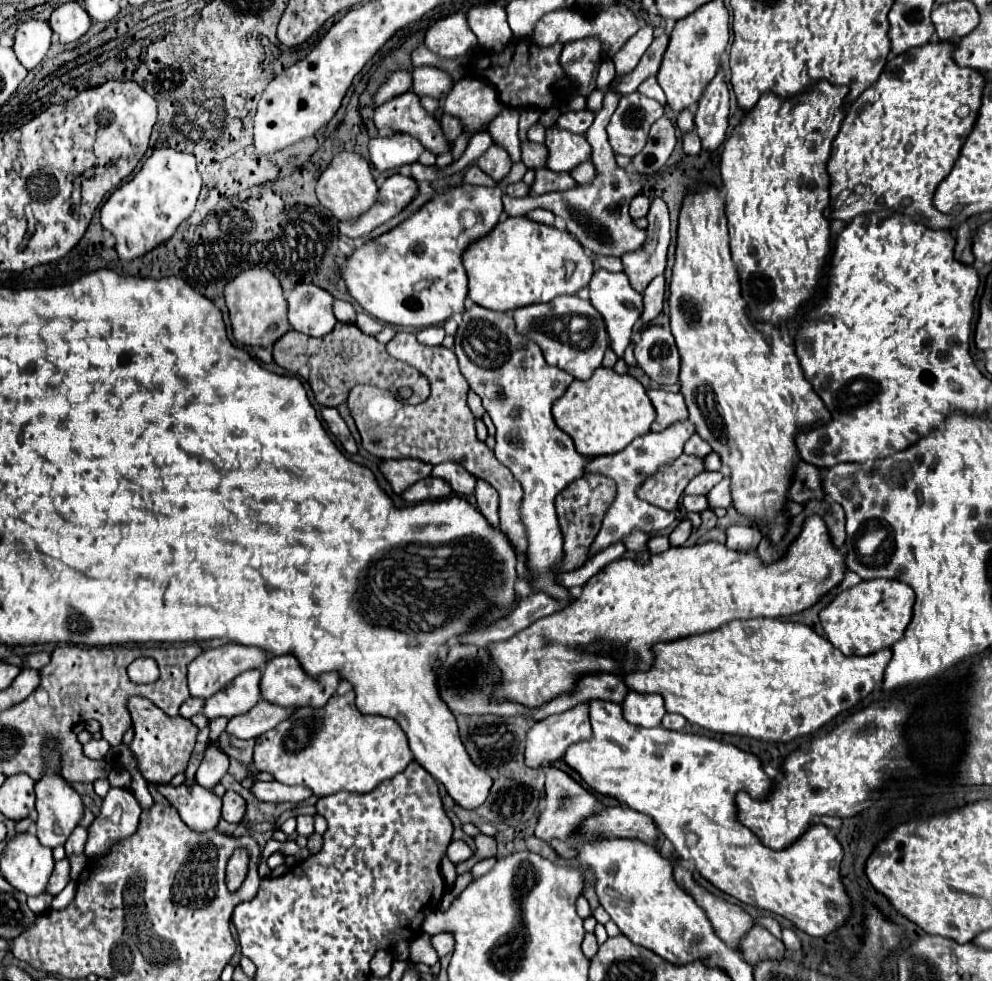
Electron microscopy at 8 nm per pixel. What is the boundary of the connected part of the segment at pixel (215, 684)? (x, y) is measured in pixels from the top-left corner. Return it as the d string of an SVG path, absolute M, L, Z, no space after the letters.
M228 643L224 647L216 647L216 649L208 649L202 655L198 655L190 665L188 665L188 685L190 685L190 695L192 697L200 697L200 699L208 699L214 693L218 693L224 685L228 685L236 675L248 671L248 669L258 669L268 661L266 653L262 653L262 649L254 649L254 647L246 647L246 645L238 645L238 643Z

